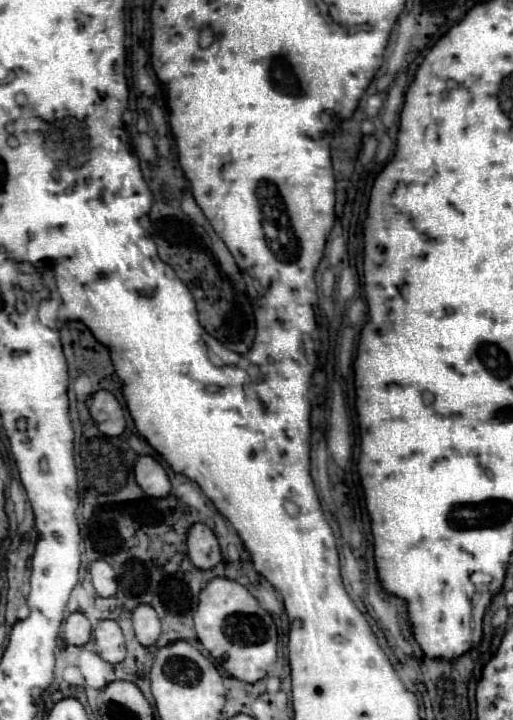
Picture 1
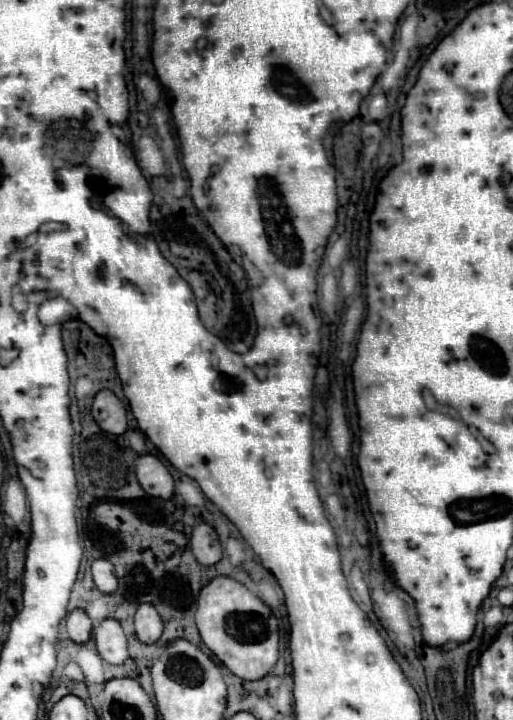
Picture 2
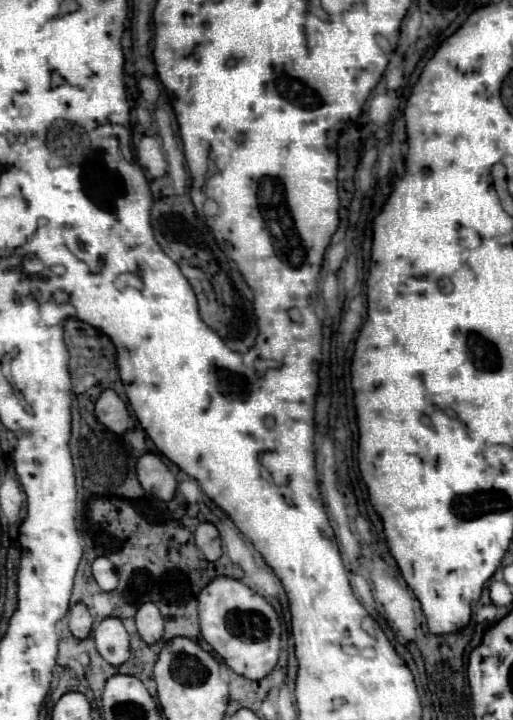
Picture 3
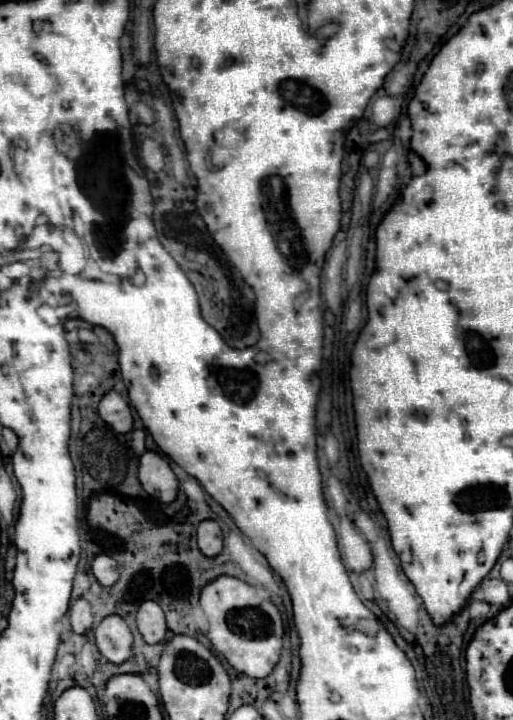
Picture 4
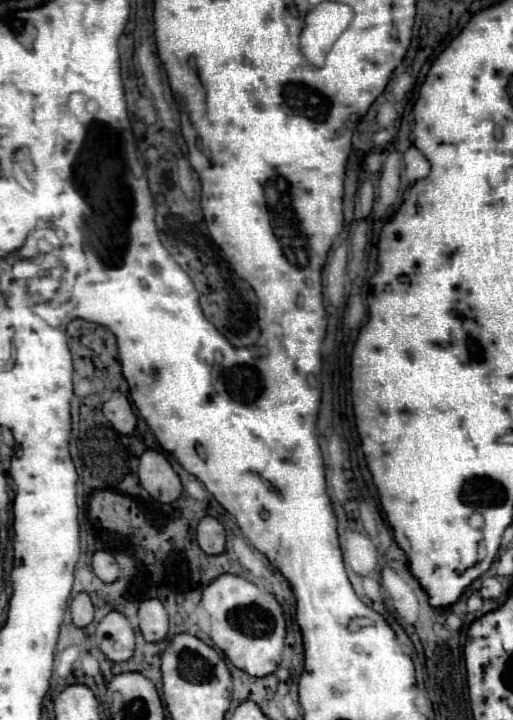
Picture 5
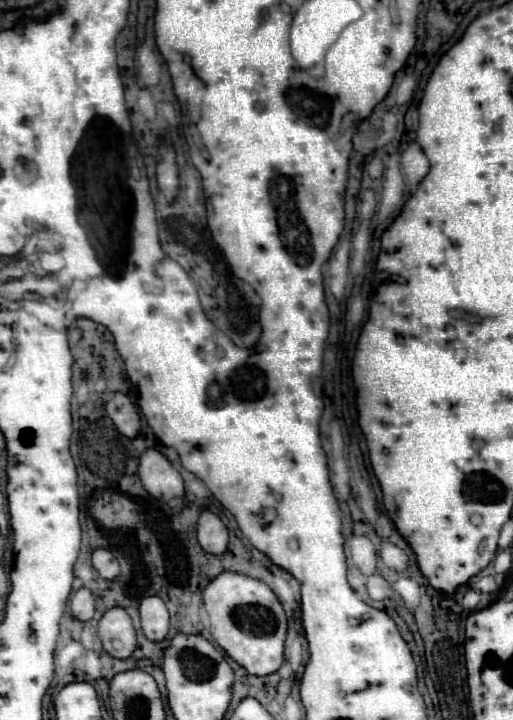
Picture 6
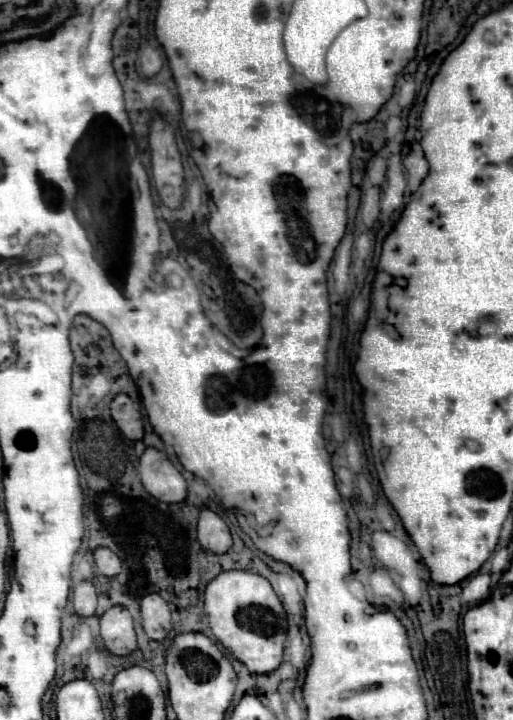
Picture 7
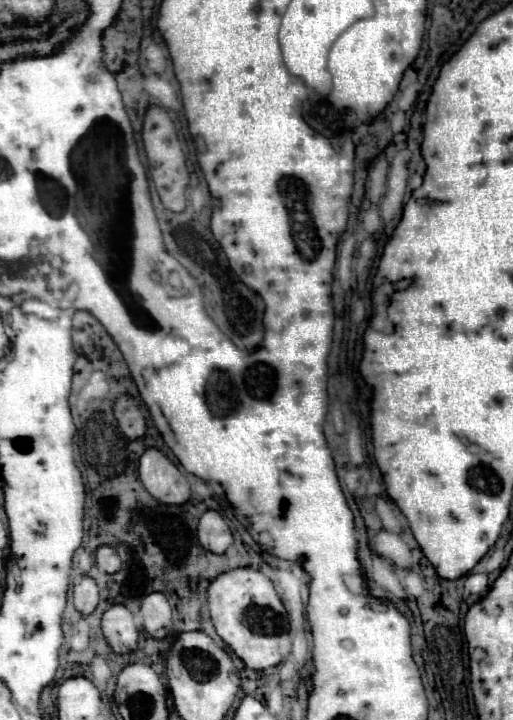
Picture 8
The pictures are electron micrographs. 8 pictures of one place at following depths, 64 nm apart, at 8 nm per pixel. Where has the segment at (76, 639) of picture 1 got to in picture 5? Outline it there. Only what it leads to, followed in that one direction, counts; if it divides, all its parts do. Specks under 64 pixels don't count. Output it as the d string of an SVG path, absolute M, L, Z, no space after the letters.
M80 592L72 598L72 604L70 604L70 612L72 612L72 620L76 626L88 626L94 618L94 606L92 606L92 600L86 592Z

